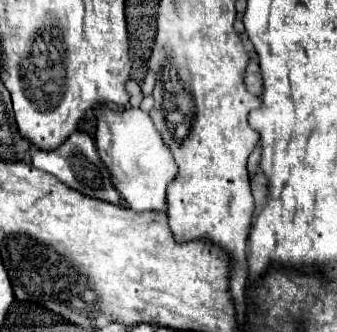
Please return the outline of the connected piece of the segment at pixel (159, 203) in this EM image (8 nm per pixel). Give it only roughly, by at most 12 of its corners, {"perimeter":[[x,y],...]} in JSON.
{"perimeter":[[140,108],[96,110],[96,148],[136,212],[160,212],[176,174]]}

